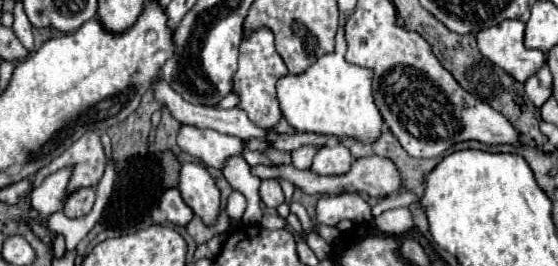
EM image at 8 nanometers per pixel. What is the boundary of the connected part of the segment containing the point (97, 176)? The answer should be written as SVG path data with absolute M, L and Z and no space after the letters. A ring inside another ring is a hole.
M85 132L81 140L73 142L69 152L57 156L49 168L41 168L41 172L37 172L37 176L31 180L33 188L37 188L37 184L49 176L49 172L57 172L57 168L67 166L73 168L73 176L69 178L69 196L79 188L95 188L99 184L105 170L105 150L97 132Z

